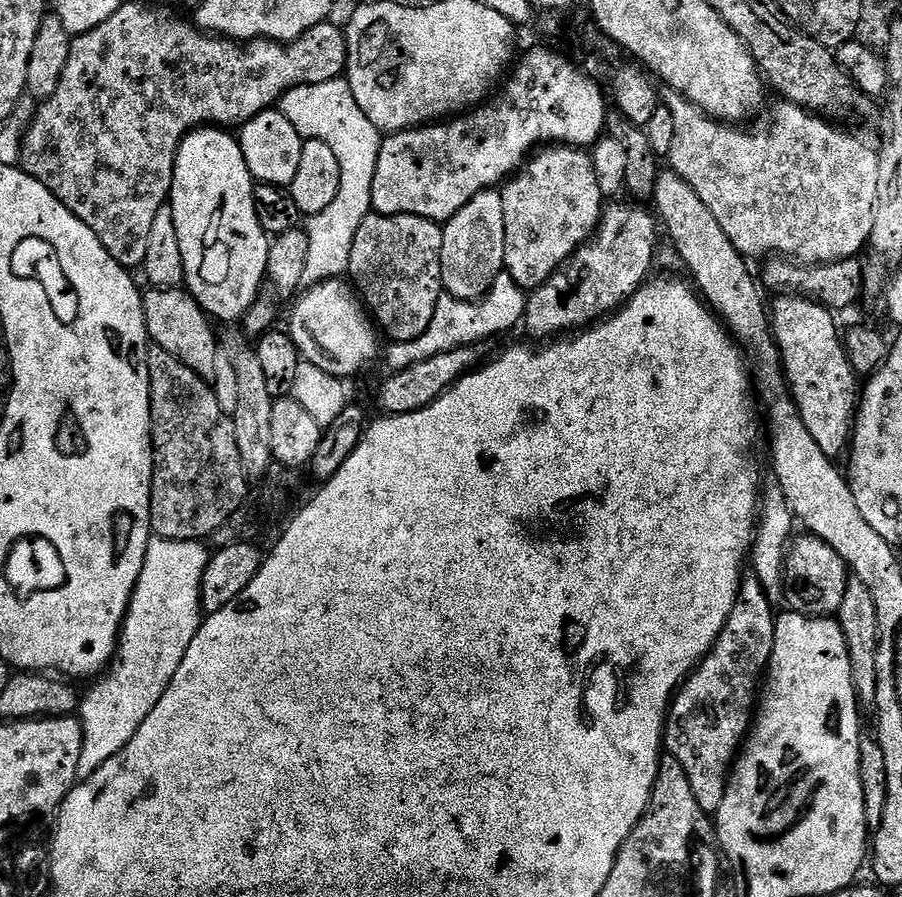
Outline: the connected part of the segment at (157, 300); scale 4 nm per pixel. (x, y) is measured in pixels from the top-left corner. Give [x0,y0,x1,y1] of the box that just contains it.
[143,290,218,381]

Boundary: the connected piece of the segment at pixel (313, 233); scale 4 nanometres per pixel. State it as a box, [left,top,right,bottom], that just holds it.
[294,90,382,282]

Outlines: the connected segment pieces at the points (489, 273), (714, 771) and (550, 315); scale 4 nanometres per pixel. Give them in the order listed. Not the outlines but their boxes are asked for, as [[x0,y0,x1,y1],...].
[[442,191,506,302],[663,575,776,814],[522,202,657,342]]

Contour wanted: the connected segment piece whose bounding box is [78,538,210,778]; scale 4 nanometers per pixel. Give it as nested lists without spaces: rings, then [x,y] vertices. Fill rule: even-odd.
[[[153,538],[148,542],[146,562],[142,566],[142,574],[132,591],[132,600],[128,604],[128,613],[124,615],[124,626],[120,630],[118,654],[112,657],[111,664],[95,681],[96,684],[87,693],[83,693],[78,719],[82,730],[82,758],[78,762],[78,777],[87,778],[114,754],[118,754],[138,734],[142,722],[150,718],[150,710],[158,706],[162,694],[170,686],[174,674],[178,674],[178,666],[182,666],[182,658],[186,658],[186,650],[190,650],[190,642],[194,642],[194,634],[198,634],[202,623],[200,595],[202,594],[202,578],[210,559],[210,552],[199,540],[162,540]]]

